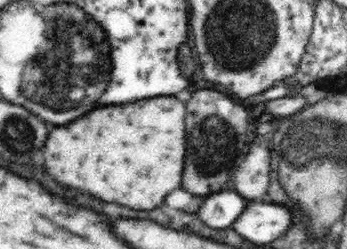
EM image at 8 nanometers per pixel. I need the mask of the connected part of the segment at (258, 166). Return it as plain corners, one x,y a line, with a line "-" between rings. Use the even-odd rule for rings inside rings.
257,137
251,145
249,154
237,162
237,171
233,176
233,190
237,190
247,200
263,196
269,188
269,145

